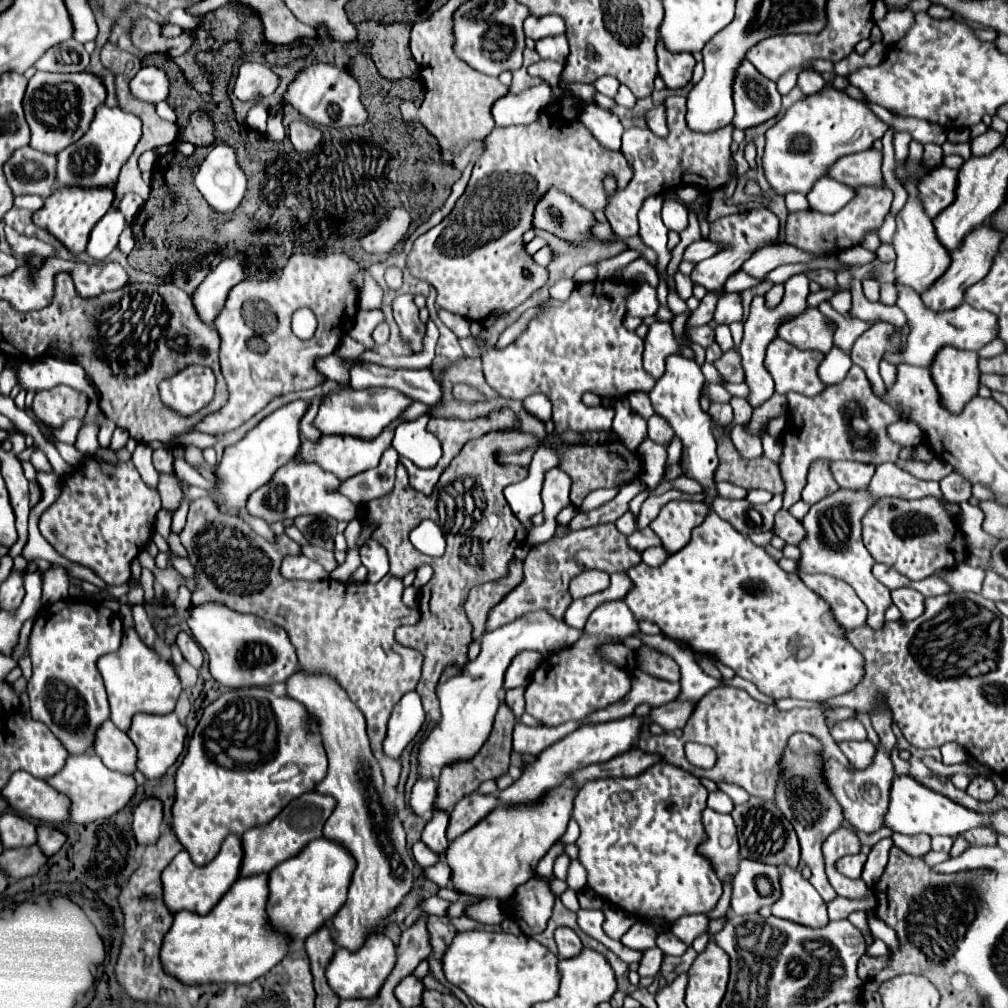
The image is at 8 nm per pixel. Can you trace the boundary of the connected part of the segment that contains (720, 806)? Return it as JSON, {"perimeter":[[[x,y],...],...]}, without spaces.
{"perimeter":[[[715,791],[715,793],[709,793],[707,807],[715,809],[719,813],[731,813],[733,811],[733,801],[723,791]]]}

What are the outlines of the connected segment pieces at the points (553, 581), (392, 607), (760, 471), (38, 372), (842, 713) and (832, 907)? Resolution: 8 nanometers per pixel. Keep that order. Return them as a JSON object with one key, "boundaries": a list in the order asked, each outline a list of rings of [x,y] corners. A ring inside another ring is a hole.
{"boundaries":[[[[601,523],[589,529],[569,531],[563,537],[551,537],[545,543],[539,543],[531,547],[525,563],[525,579],[523,583],[511,591],[495,609],[491,609],[491,615],[487,617],[487,631],[503,627],[515,617],[521,617],[523,613],[535,611],[535,609],[551,609],[555,617],[563,619],[567,607],[571,605],[569,595],[569,581],[577,577],[579,573],[587,569],[597,569],[605,573],[619,573],[635,567],[641,561],[641,555],[627,545],[627,537],[615,527],[615,523]]],[[[197,499],[191,501],[187,525],[181,531],[181,543],[187,549],[187,557],[195,567],[195,591],[191,601],[193,603],[219,603],[239,613],[253,613],[263,619],[273,621],[275,625],[283,627],[297,651],[299,665],[305,671],[327,671],[339,679],[351,701],[361,709],[367,719],[367,733],[371,739],[371,751],[383,769],[385,783],[389,787],[397,787],[401,775],[401,759],[391,759],[383,753],[383,739],[387,733],[387,721],[391,715],[393,705],[407,693],[417,687],[421,677],[421,653],[403,647],[395,641],[395,629],[401,625],[415,625],[421,617],[419,609],[411,609],[403,603],[401,595],[405,591],[403,579],[393,577],[387,573],[377,583],[341,583],[341,581],[293,581],[285,579],[279,569],[281,561],[287,555],[303,555],[301,545],[289,539],[285,533],[275,535],[275,541],[267,541],[265,537],[257,535],[239,515],[231,515],[219,509],[219,505],[211,499]]],[[[713,427],[717,439],[717,453],[719,453],[719,469],[715,473],[717,481],[727,481],[739,485],[743,489],[765,489],[773,495],[781,495],[785,491],[783,477],[779,473],[777,463],[769,461],[767,457],[759,457],[755,461],[747,461],[739,457],[737,449],[729,439],[721,437],[721,429]]],[[[39,357],[31,361],[15,361],[17,385],[25,391],[51,389],[59,383],[83,393],[89,401],[99,401],[99,391],[91,377],[77,363],[65,363],[55,357]]],[[[837,707],[837,709],[829,711],[829,713],[825,713],[825,721],[827,721],[827,725],[833,725],[835,721],[843,721],[843,719],[853,717],[853,715],[855,715],[855,711],[851,711],[847,707]]],[[[869,891],[867,897],[863,899],[849,899],[849,897],[835,897],[833,901],[827,903],[829,909],[829,919],[831,921],[839,921],[839,919],[847,919],[851,913],[855,911],[869,911],[875,909],[877,899],[875,895]]]]}

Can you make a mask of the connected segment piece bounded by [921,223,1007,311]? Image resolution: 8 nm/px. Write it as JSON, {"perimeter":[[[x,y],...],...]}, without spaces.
{"perimeter":[[[983,223],[981,227],[975,227],[971,233],[967,233],[967,237],[961,241],[961,245],[951,251],[951,267],[947,269],[947,273],[935,283],[935,289],[929,289],[929,293],[923,293],[923,297],[921,297],[923,303],[935,311],[959,307],[963,303],[965,289],[971,283],[981,281],[981,277],[989,273],[991,261],[1005,237],[1007,237],[1007,233],[995,229],[993,225],[987,225],[987,223]]]}

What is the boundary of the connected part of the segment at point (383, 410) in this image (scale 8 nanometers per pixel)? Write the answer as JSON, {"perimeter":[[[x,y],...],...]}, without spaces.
{"perimeter":[[[349,383],[341,389],[323,395],[319,405],[319,415],[315,419],[315,427],[321,429],[323,435],[327,433],[347,433],[353,437],[377,437],[383,427],[395,421],[409,405],[413,403],[411,397],[403,395],[397,389],[377,387],[377,389],[353,389]]]}

